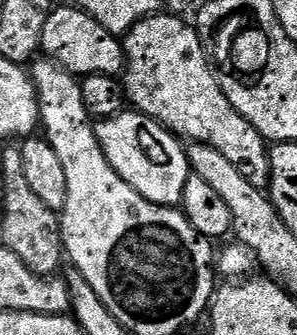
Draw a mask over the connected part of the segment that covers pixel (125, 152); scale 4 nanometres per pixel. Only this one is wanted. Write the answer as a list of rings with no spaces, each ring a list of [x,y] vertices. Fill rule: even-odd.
[[[126,111],[114,117],[98,120],[95,128],[107,163],[111,163],[113,170],[132,189],[139,191],[139,195],[143,195],[143,199],[147,199],[153,205],[180,206],[191,170],[189,160],[185,154],[186,146],[174,134],[170,133],[164,125],[161,125],[158,121],[152,121],[149,116],[140,111]]]

